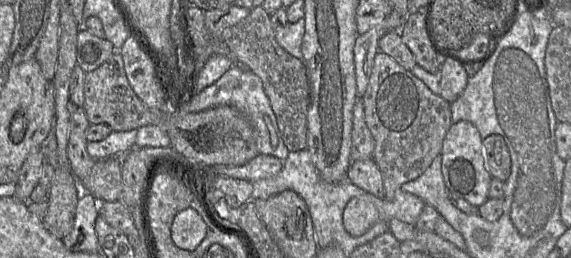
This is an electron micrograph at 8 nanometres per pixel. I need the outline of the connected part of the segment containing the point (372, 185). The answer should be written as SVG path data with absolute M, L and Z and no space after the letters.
M373 159L351 162L346 179L378 198L385 198L382 175Z

